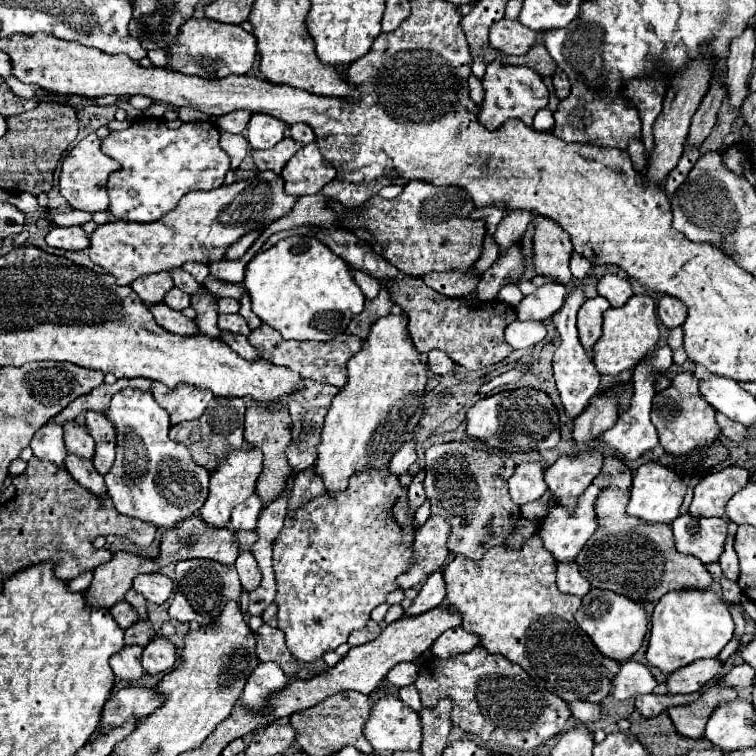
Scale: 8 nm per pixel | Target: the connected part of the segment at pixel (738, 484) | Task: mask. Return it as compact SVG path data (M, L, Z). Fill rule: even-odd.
M727 466L705 476L695 486L695 496L689 506L693 516L725 516L725 504L749 482L749 472L739 466Z

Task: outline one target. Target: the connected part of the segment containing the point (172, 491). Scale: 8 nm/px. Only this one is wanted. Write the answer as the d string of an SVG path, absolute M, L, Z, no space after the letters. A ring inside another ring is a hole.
M123 388L113 396L113 402L103 414L117 432L117 458L113 468L105 474L107 492L115 508L121 514L165 528L197 514L207 500L209 472L195 464L185 444L169 438L169 414L153 400L153 394L137 388Z

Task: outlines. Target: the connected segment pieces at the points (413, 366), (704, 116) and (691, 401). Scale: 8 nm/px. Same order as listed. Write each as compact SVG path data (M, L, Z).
M387 314L379 318L363 348L347 362L347 384L333 398L325 416L321 444L317 446L315 470L323 478L327 492L347 488L349 476L369 466L385 466L391 456L413 438L415 426L425 410L427 356L417 352L407 334L407 314Z
M711 80L709 92L705 94L703 102L699 104L691 128L689 128L689 138L687 138L687 146L701 146L701 142L709 136L711 128L715 126L717 120L717 112L721 108L721 102L725 98L725 84L717 84L717 80Z
M677 374L667 390L655 394L651 422L657 428L659 444L665 452L675 456L687 454L697 446L711 444L721 434L719 424L715 422L715 410L699 394L699 378L695 374Z

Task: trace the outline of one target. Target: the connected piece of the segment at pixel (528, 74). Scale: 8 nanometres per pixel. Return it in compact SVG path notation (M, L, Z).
M499 52L499 58L487 66L487 74L483 78L485 96L483 96L483 104L479 106L479 120L489 130L499 128L509 118L519 118L527 126L531 126L535 114L547 106L547 100L549 100L547 86L543 84L539 74L535 74L531 68L503 66L501 58L503 58L503 54Z

